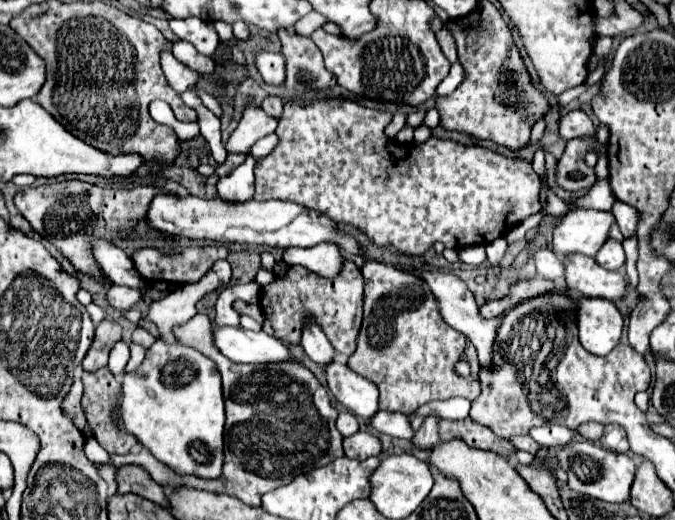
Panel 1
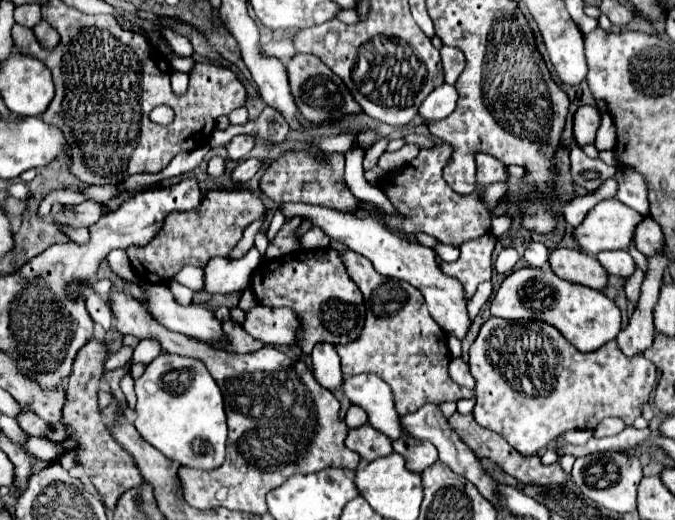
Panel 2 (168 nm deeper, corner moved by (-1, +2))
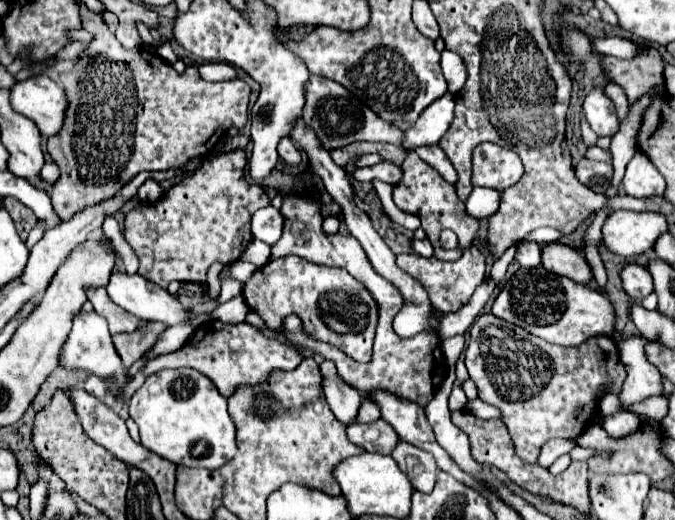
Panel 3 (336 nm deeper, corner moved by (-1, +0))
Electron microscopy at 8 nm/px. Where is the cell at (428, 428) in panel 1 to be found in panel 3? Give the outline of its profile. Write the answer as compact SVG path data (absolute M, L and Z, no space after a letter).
M399 442L391 454L399 468L409 476L409 482L419 492L431 492L437 478L437 464L433 454L423 452L407 442Z

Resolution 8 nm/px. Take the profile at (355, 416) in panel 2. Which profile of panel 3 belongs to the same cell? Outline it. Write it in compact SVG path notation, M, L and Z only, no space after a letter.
M363 400L361 402L361 406L359 406L359 414L357 414L357 422L375 422L375 420L379 420L379 408L373 404L373 402L369 402L369 400Z

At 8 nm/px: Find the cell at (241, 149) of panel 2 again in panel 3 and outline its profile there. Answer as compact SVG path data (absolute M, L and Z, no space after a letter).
M237 148L227 154L219 154L203 160L203 166L199 172L193 172L191 176L183 178L183 184L175 184L163 200L159 200L155 206L143 206L143 208L133 208L125 216L125 240L127 244L135 250L139 258L139 274L163 288L169 286L169 282L179 280L179 282L199 282L205 284L205 274L207 268L213 262L223 262L231 264L239 258L243 248L251 242L251 216L255 210L269 206L269 196L259 184L253 184L245 180L243 166L247 164L245 150Z

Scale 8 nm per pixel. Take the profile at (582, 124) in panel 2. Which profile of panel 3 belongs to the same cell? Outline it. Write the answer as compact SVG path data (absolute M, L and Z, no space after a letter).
M593 90L583 102L583 114L597 136L613 136L619 130L615 108L603 90Z

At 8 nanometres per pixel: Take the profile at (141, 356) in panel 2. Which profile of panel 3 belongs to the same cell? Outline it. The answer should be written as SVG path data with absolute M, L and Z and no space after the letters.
M187 325L169 327L161 334L154 347L144 355L144 358L152 359L178 350L189 342L189 338L193 336L195 330Z

